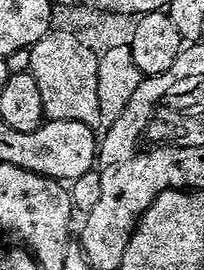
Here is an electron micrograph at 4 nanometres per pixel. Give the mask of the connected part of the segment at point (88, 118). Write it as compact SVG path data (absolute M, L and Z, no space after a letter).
M48 31L44 38L31 46L27 68L38 83L42 95L42 107L49 121L66 119L86 123L93 127L101 124L98 99L98 61L97 54L81 43L74 34L65 31Z

